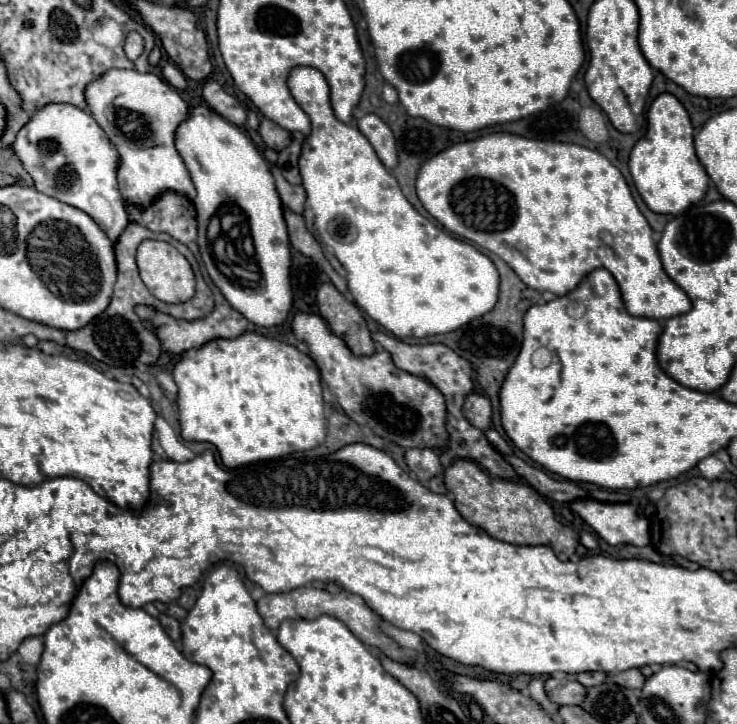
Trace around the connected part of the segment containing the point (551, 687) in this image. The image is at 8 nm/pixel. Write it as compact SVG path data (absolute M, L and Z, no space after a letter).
M549 676L545 680L545 692L555 704L581 704L585 686L569 676Z

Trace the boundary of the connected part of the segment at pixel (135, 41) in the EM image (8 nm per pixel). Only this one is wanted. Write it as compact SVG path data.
M129 32L127 44L125 44L125 52L127 52L127 56L131 60L135 60L143 52L143 38L137 32Z

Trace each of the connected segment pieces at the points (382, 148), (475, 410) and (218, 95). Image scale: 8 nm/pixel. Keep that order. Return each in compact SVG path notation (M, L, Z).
M365 114L357 122L357 128L367 136L369 144L375 148L383 166L387 170L395 168L397 166L397 150L395 150L395 138L393 138L391 128L375 114Z
M471 392L465 396L463 416L479 430L487 430L491 426L491 404L487 396L479 392Z
M207 80L203 86L203 98L207 106L211 106L217 114L221 114L225 120L229 120L235 126L243 126L245 122L245 110L241 106L235 106L237 100L231 98L215 80Z

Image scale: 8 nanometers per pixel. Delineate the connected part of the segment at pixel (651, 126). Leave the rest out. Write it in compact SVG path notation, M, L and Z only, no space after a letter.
M659 94L647 110L647 132L629 154L629 170L637 192L657 214L679 214L699 202L709 176L693 150L693 126L687 110L673 94Z

